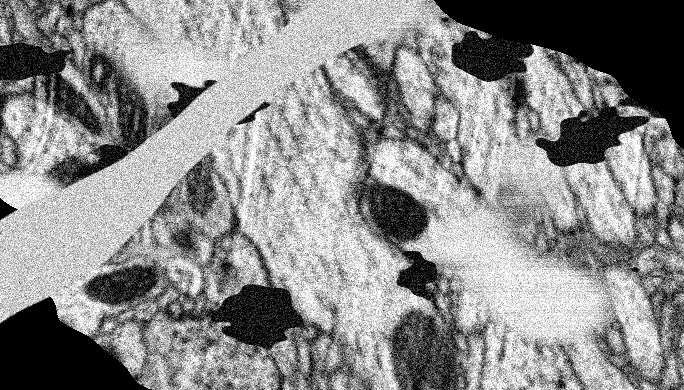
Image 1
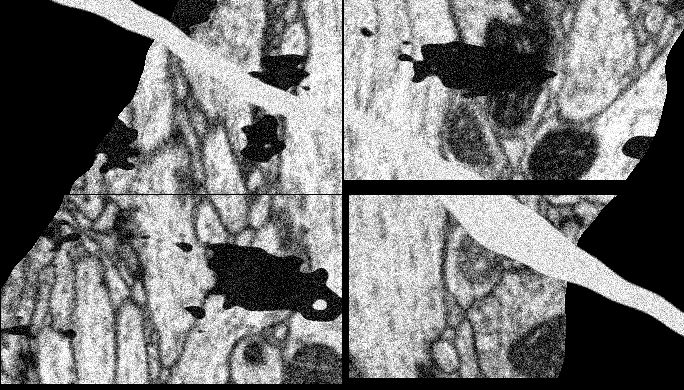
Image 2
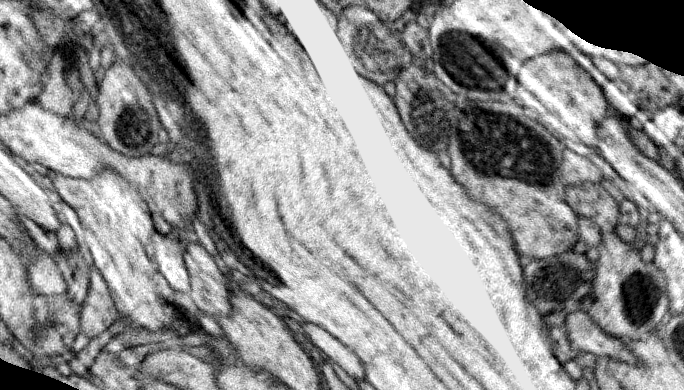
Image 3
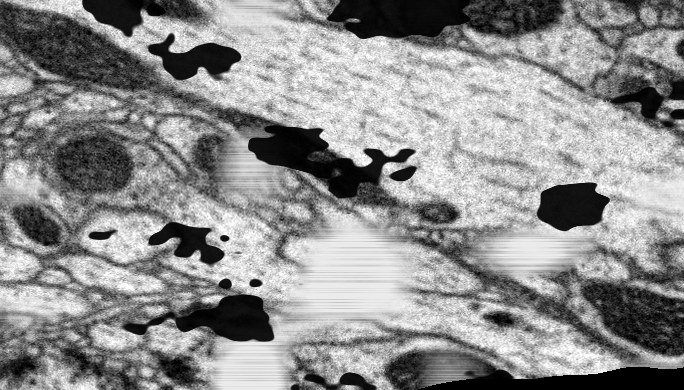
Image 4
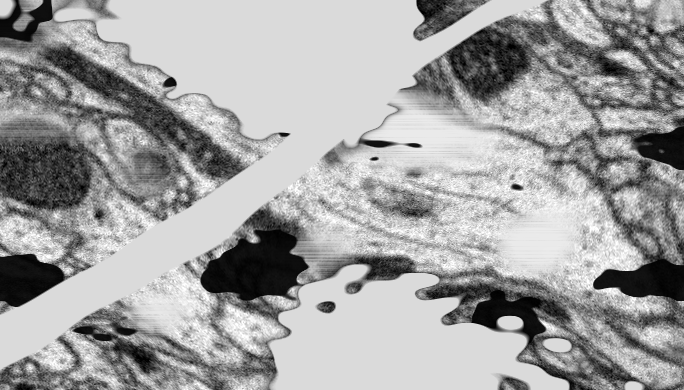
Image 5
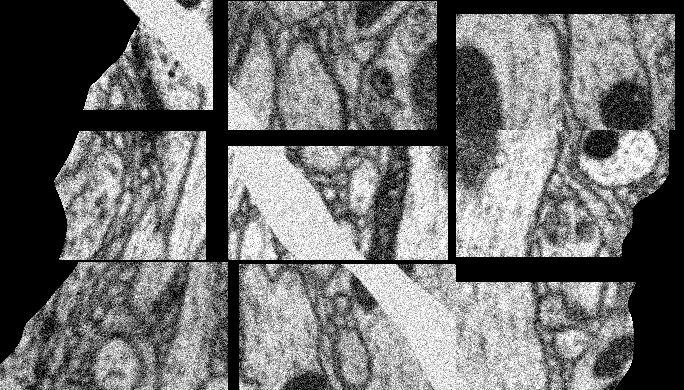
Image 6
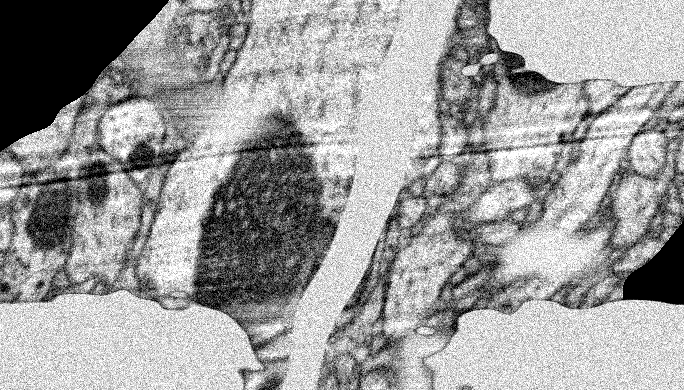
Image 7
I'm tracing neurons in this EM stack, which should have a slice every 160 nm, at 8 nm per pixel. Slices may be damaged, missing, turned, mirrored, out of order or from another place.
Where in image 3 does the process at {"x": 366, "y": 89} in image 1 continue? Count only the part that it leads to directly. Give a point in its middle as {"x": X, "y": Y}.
{"x": 331, "y": 347}

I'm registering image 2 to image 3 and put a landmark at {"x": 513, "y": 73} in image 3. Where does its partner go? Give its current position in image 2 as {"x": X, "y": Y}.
{"x": 577, "y": 121}

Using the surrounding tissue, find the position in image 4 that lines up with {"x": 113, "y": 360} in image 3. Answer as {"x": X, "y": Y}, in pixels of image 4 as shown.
{"x": 319, "y": 354}

